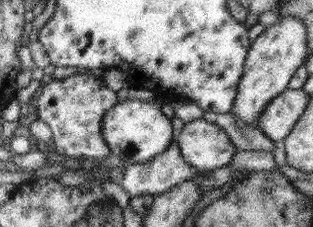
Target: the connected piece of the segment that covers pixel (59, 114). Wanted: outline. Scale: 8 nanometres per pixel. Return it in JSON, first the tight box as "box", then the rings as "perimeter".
{"box":[34,73,120,167],"perimeter":[[[87,73],[53,79],[50,83],[42,84],[34,100],[37,102],[38,119],[49,125],[55,150],[60,155],[78,158],[88,167],[101,163],[104,157],[111,155],[101,127],[105,113],[120,100],[116,91],[109,89],[101,78]]]}

